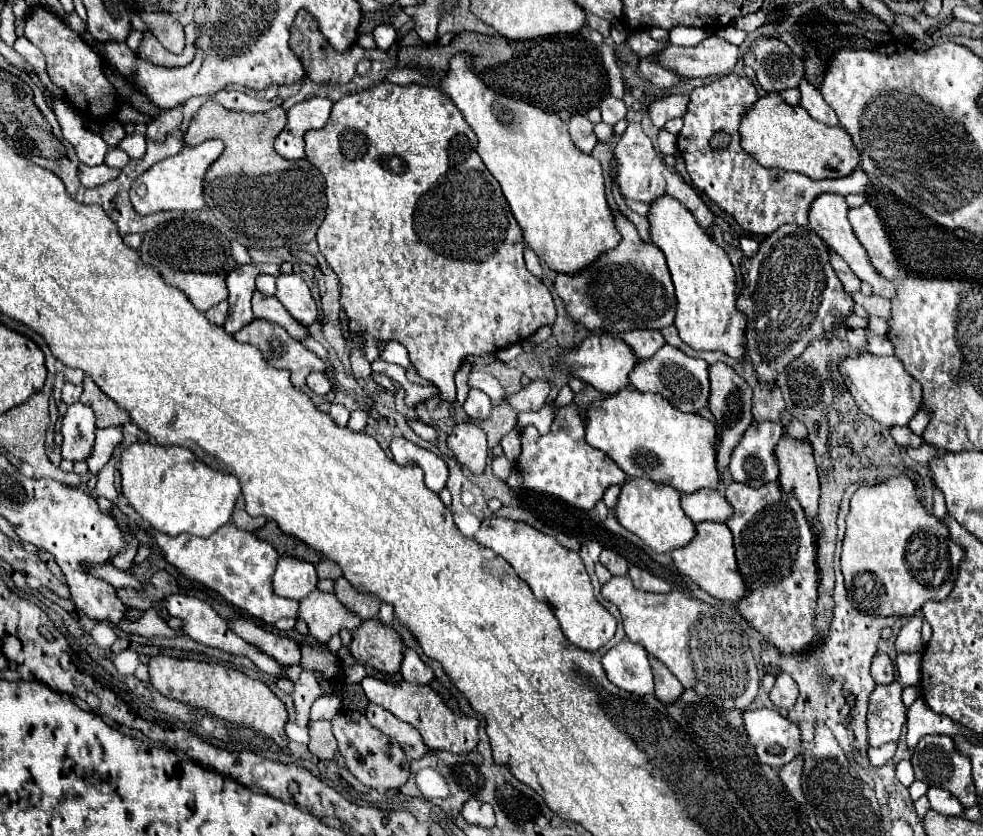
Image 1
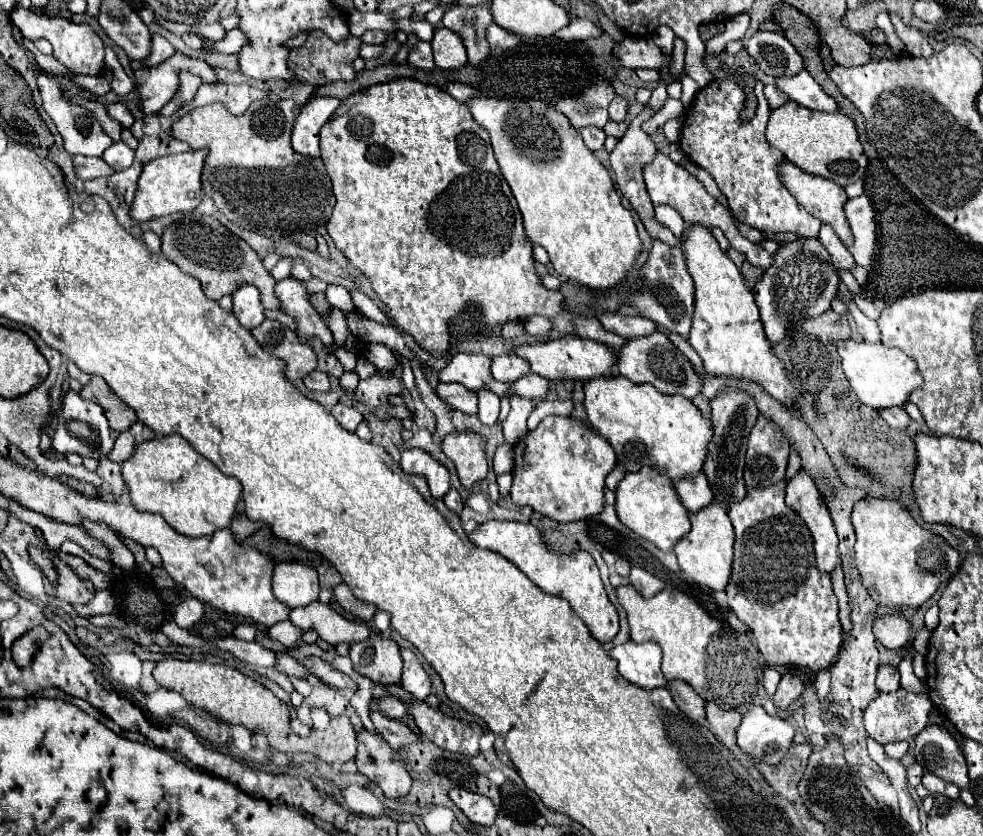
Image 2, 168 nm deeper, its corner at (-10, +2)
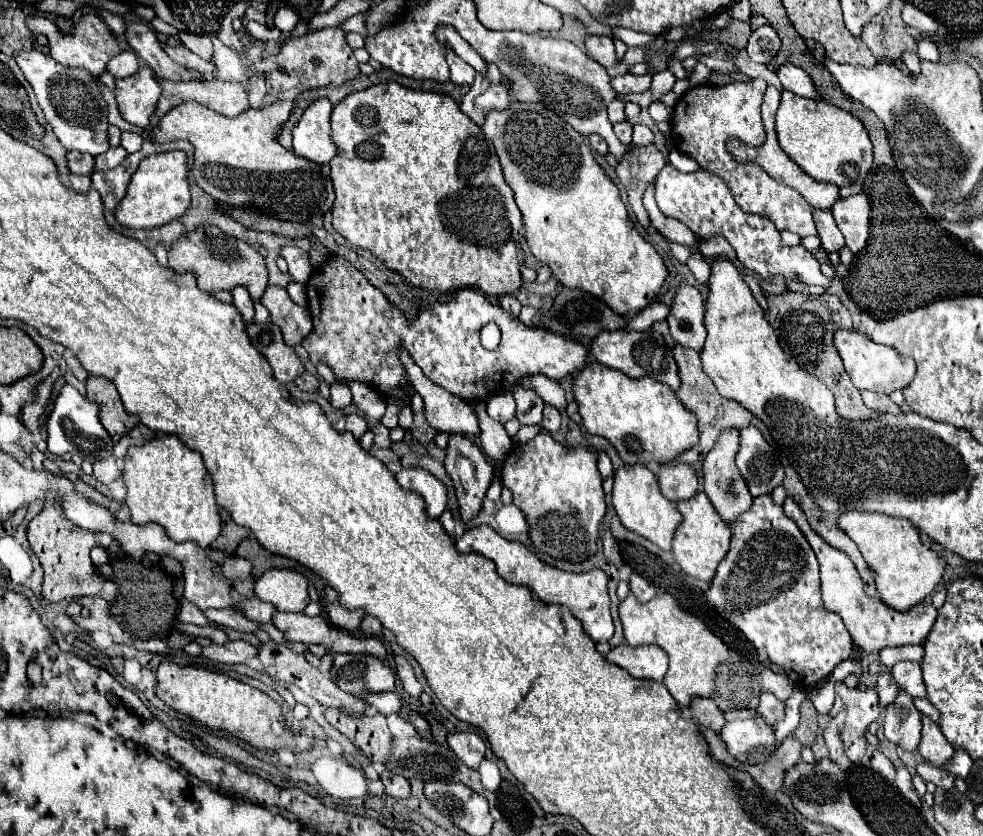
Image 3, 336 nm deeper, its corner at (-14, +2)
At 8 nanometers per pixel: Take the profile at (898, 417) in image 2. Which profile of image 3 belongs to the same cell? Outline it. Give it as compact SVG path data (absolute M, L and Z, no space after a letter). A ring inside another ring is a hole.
M861 392L861 396L863 396L863 402L865 402L871 410L875 410L875 412L879 412L879 414L899 414L899 412L901 412L901 408L899 408L889 396L885 396L885 394Z

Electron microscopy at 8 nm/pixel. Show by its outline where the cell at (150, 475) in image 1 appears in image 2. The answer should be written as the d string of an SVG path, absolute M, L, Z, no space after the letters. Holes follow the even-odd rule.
M179 434L153 438L137 446L133 456L123 464L123 480L135 508L161 514L165 522L179 534L201 538L211 536L219 528L227 528L241 498L241 484L219 472L205 456Z

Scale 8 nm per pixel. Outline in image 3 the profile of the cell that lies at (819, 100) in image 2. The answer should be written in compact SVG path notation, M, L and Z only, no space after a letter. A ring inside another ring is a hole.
M783 64L777 70L777 76L783 84L783 90L789 90L789 92L793 92L797 96L803 96L803 98L813 98L813 100L819 98L815 84L805 70L801 70L793 64Z

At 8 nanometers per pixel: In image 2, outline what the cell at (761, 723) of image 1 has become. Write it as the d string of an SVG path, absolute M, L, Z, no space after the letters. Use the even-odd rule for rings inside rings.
M755 706L743 714L743 722L739 724L735 738L737 746L755 760L779 764L793 744L793 732L795 730L787 720L769 716L761 706Z

